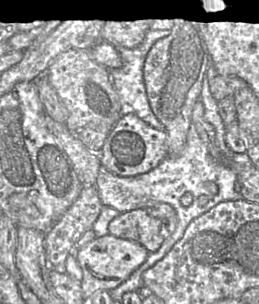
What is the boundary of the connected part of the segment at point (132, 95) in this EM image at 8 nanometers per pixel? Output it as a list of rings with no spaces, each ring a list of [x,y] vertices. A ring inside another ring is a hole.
[[[146,30],[135,48],[115,47],[122,60],[122,66],[108,70],[109,81],[120,103],[130,105],[141,120],[162,131],[164,127],[151,110],[147,98],[143,80],[143,64],[152,45],[164,34],[165,30]]]

